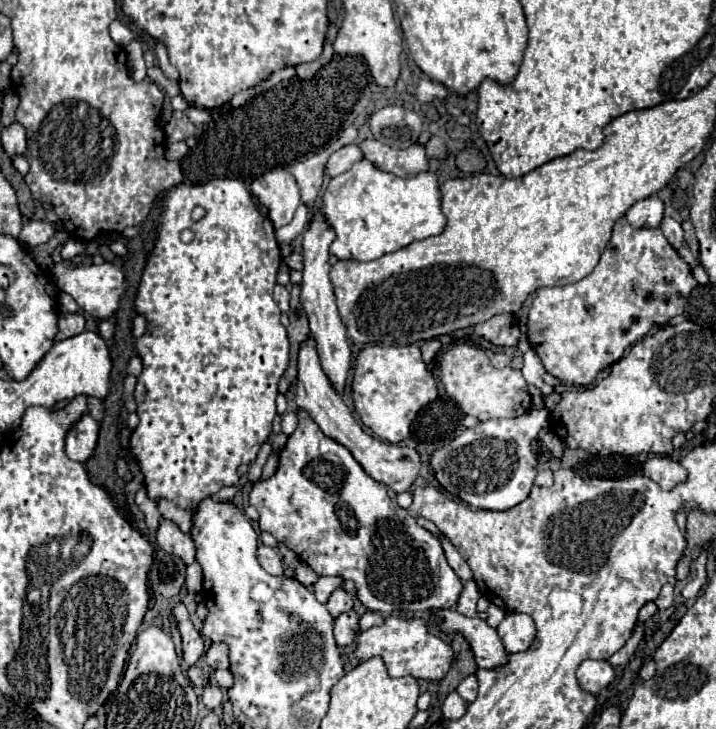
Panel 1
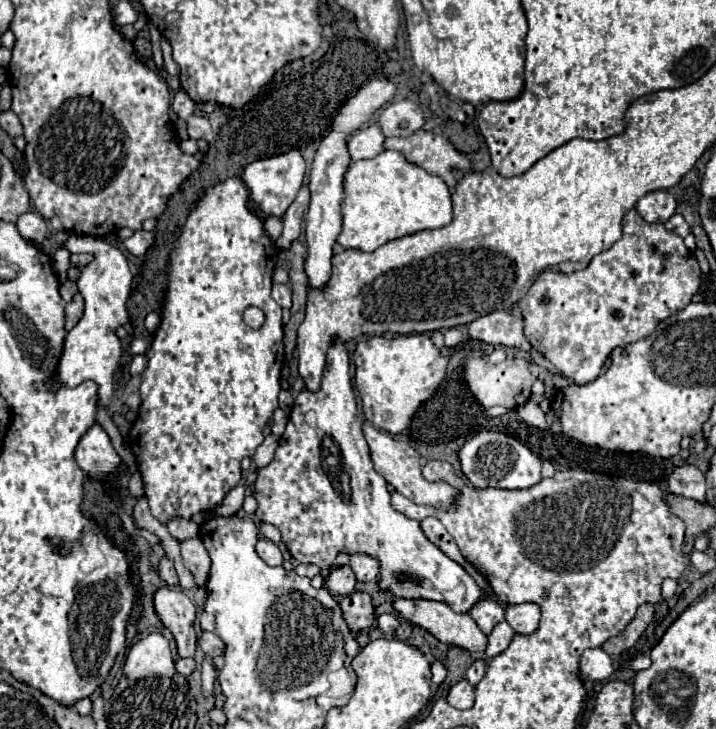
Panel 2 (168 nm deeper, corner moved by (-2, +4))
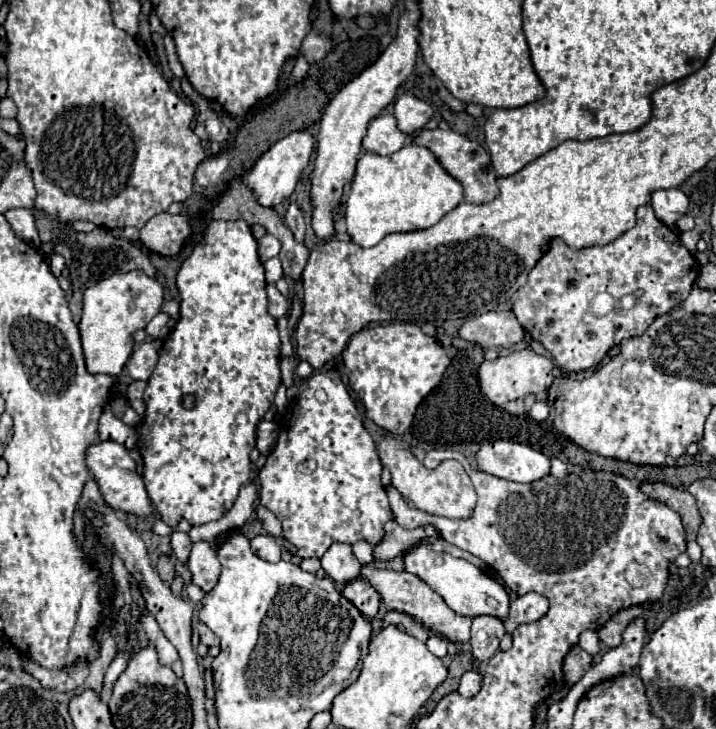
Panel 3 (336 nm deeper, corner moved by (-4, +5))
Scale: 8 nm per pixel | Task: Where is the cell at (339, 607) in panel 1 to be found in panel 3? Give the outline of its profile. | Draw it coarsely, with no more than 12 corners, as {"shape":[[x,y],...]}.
{"shape":[[334,543],[320,561],[340,585],[360,577],[350,545]]}

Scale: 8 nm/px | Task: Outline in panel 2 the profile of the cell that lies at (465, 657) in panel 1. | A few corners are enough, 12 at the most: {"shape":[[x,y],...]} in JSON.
{"shape":[[450,648],[446,656],[448,676],[440,686],[446,694],[458,680],[464,678],[472,664],[468,652]]}

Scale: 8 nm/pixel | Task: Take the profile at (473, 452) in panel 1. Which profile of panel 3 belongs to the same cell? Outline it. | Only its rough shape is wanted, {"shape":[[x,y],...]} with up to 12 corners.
{"shape":[[488,441],[476,453],[482,473],[532,483],[550,459],[530,445]]}

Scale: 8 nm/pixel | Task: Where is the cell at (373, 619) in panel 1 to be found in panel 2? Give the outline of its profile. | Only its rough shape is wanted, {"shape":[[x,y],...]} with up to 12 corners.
{"shape":[[380,614],[378,626],[386,636],[398,630],[400,622],[394,614]]}

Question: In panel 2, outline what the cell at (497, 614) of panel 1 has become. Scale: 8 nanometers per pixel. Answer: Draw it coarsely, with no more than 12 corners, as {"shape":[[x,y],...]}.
{"shape":[[496,624],[488,638],[486,656],[494,658],[508,648],[514,630]]}

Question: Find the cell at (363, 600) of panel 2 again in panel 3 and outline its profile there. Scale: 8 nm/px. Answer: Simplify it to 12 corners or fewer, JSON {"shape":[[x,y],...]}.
{"shape":[[366,579],[346,583],[342,595],[374,619],[380,595]]}

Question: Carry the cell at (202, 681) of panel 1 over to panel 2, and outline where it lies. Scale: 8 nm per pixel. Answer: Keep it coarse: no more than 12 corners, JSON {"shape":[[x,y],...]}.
{"shape":[[192,658],[174,662],[178,674],[190,676],[196,668]]}

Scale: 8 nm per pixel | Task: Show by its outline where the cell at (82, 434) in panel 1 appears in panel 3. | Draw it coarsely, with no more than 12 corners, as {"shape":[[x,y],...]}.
{"shape":[[116,441],[86,451],[104,501],[142,517],[152,513],[136,463]]}

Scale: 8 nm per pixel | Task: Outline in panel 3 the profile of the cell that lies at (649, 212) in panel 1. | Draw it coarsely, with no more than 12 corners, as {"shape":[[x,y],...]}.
{"shape":[[680,189],[654,191],[650,207],[672,227],[688,211]]}

